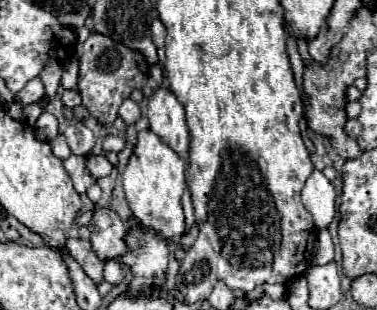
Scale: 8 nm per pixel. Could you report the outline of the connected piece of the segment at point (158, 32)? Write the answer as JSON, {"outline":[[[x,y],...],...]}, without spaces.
{"outline":[[[154,19],[152,21],[152,41],[154,41],[154,45],[158,47],[158,49],[164,49],[164,39],[166,39],[166,29],[164,29],[164,25],[162,25],[162,21],[160,19]]]}

